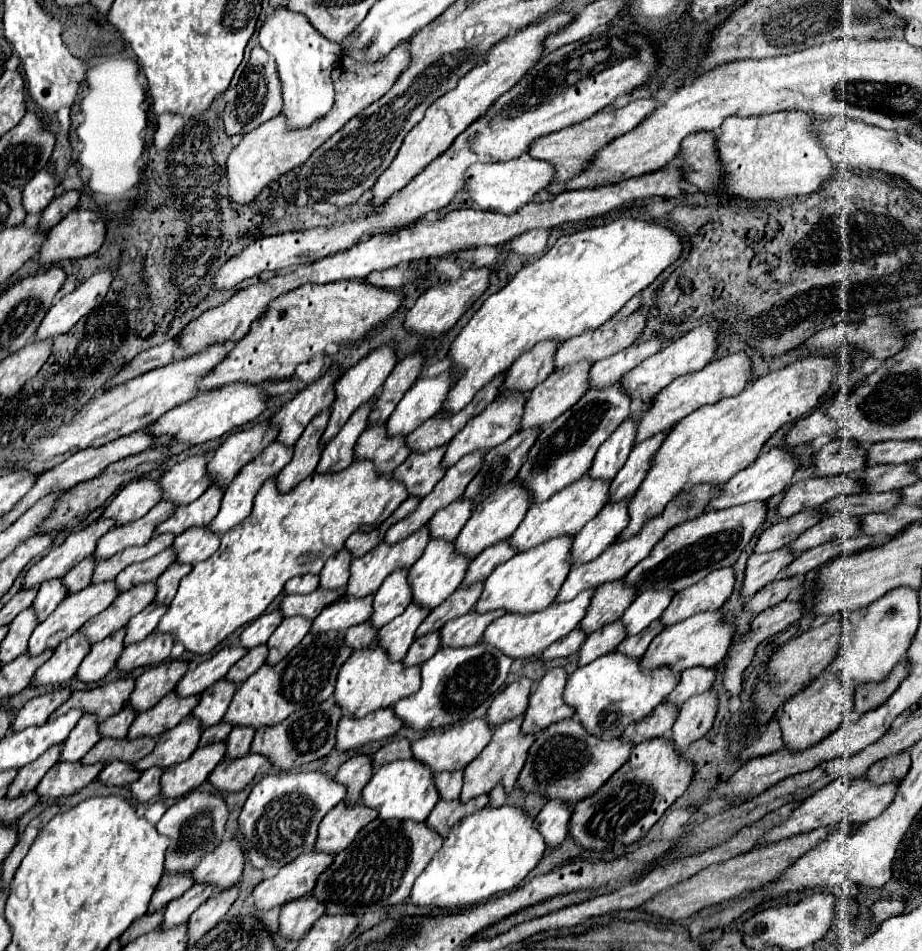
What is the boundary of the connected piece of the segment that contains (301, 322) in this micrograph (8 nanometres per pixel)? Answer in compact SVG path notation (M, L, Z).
M347 279L347 281L335 281L327 285L303 285L277 301L271 303L269 311L251 325L251 331L231 349L231 353L225 357L223 363L219 363L199 385L201 391L207 389L217 389L235 381L263 381L263 379L285 379L291 377L297 369L299 363L309 361L315 355L323 355L325 347L331 343L343 345L351 343L357 339L363 339L373 327L379 323L385 323L403 303L401 291L391 291L383 287L369 285L367 281L357 281L357 279Z

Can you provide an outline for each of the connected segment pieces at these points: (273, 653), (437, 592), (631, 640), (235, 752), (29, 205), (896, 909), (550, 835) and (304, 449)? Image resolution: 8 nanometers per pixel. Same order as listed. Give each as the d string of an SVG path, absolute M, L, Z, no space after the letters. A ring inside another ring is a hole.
M303 617L285 619L267 641L269 655L267 655L265 663L277 665L309 633L309 629L311 629L311 621L305 621Z
M429 541L423 555L413 563L409 569L409 585L413 591L413 603L425 609L435 609L439 603L443 603L463 581L465 569L469 565L467 557L459 557L453 549L453 543L447 541Z
M653 621L641 635L627 637L615 651L617 651L617 653L623 653L623 655L627 655L627 657L631 657L631 659L639 659L639 657L647 651L647 647L649 647L649 643L653 641L653 637L659 635L661 631L663 631L663 625L661 625L659 621Z
M233 727L229 737L225 739L227 751L225 751L223 759L231 761L231 759L239 759L239 757L247 755L249 745L253 741L253 735L255 735L255 729L251 729L251 727Z
M41 169L25 187L23 187L23 207L25 213L41 213L53 199L55 181L53 177Z
M881 899L881 901L877 901L871 909L873 909L873 917L875 917L875 921L881 923L883 919L887 919L887 917L891 917L891 915L899 915L899 913L903 913L905 903L903 903L901 899Z
M549 801L539 815L535 817L535 827L545 837L547 851L555 851L561 841L567 837L567 823L571 817L571 807L563 805L561 801Z
M329 409L323 411L321 415L315 417L315 421L311 421L307 425L307 429L303 431L303 437L299 437L297 445L295 445L295 453L293 459L289 461L289 465L283 467L283 471L277 475L277 489L281 493L291 491L297 483L301 483L307 475L311 475L317 467L319 455L321 455L321 447L319 447L319 439L325 431L329 419Z

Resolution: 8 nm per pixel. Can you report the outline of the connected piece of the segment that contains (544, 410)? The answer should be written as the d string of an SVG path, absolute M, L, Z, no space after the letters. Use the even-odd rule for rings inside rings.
M581 361L579 365L569 365L567 369L559 369L551 373L541 385L537 385L531 395L527 397L527 403L523 407L523 417L521 417L521 429L539 429L541 425L549 425L555 421L559 415L563 415L567 409L571 409L579 397L587 391L587 373L589 373L591 363Z

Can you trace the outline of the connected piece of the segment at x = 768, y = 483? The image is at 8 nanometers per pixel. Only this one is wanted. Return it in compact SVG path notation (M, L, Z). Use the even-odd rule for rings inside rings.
M775 447L775 449L767 451L767 453L761 453L747 469L739 471L731 481L725 483L723 491L709 501L709 509L719 511L719 509L735 507L735 505L745 505L745 503L751 503L751 501L765 501L771 495L781 493L785 489L785 485L791 483L791 477L795 473L795 469L797 469L795 459L783 447Z

